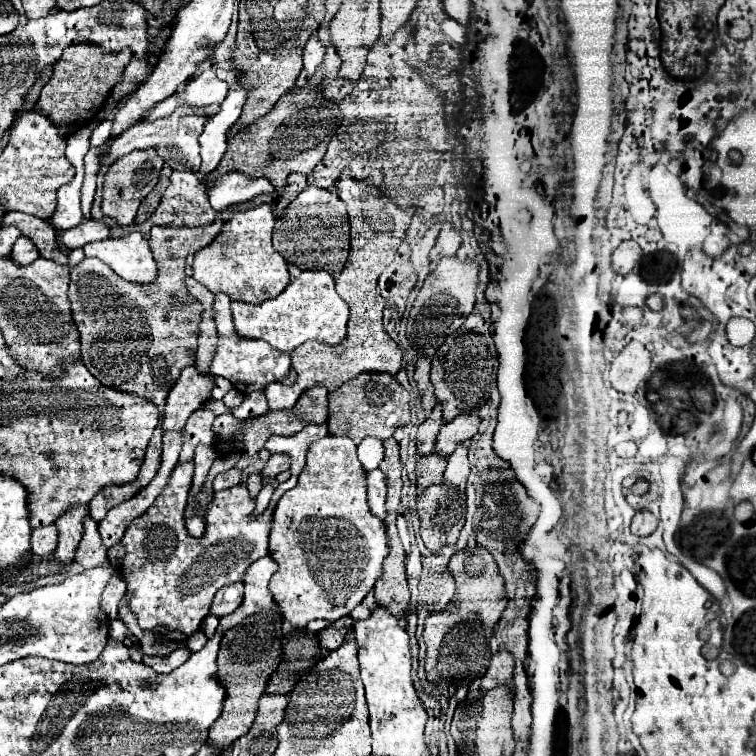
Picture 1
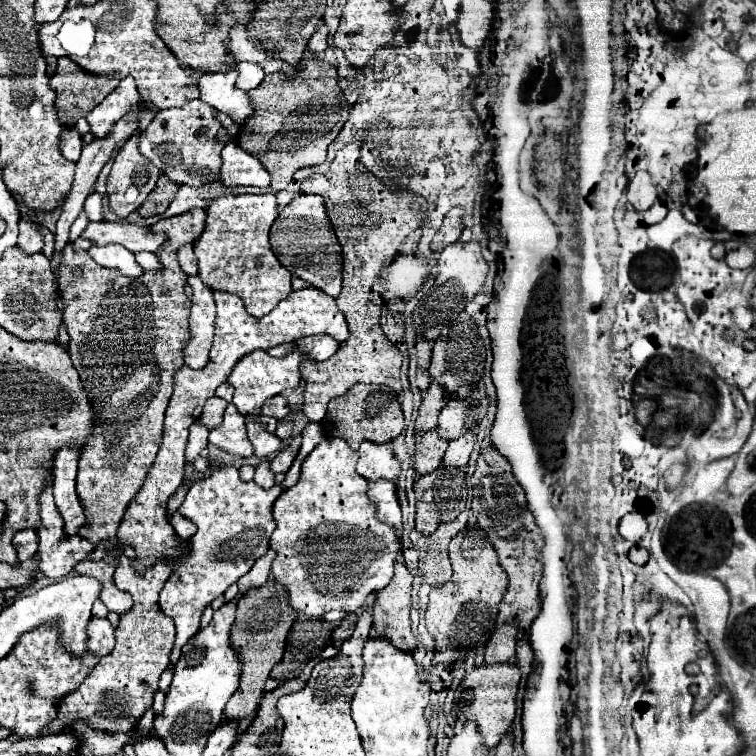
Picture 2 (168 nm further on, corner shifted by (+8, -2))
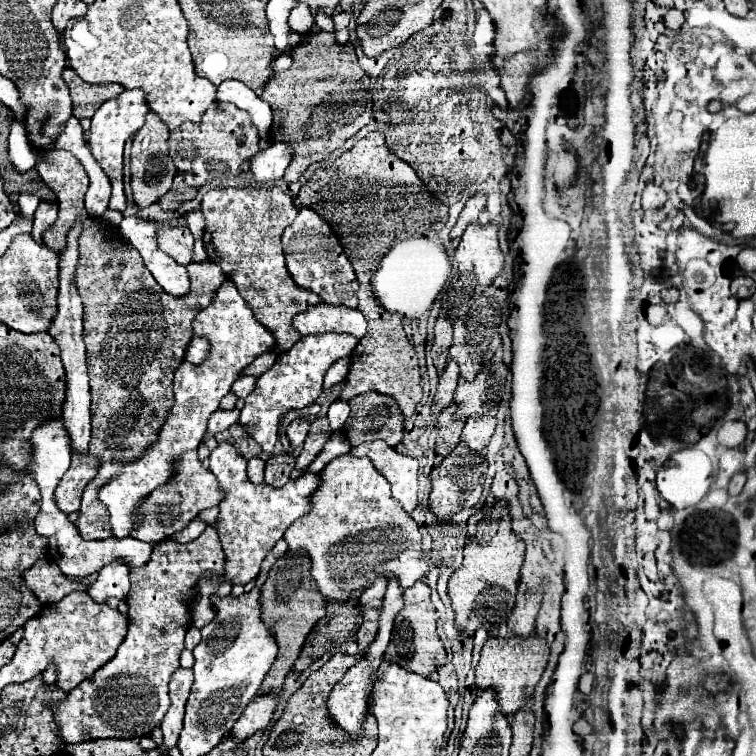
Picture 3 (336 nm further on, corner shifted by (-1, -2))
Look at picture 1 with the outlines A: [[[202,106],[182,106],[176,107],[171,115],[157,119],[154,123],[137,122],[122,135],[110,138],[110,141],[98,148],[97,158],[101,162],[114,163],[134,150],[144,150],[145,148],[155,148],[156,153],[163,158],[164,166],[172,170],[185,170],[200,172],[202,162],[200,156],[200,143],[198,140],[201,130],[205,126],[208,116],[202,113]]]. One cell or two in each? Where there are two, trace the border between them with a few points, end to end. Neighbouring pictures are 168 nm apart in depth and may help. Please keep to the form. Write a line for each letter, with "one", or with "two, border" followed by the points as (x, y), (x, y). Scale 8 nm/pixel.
A: one

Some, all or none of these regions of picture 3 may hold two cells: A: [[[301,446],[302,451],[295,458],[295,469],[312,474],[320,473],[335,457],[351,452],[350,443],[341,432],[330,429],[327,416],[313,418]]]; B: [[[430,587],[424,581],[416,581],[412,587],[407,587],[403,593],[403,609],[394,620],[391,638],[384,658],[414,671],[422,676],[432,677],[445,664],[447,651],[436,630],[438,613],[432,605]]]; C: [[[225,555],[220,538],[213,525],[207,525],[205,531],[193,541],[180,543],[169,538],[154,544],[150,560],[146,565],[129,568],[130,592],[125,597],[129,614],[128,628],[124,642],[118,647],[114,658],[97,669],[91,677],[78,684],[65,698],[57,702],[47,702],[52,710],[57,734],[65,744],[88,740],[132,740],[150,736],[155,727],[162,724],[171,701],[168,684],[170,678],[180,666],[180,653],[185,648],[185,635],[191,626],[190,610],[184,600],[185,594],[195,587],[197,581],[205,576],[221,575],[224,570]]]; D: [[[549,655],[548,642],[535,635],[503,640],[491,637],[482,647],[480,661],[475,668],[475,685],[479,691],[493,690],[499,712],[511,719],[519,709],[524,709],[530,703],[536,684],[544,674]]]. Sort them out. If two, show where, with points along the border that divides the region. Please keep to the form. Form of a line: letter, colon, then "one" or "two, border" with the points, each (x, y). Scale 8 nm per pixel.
A: two, border (333, 432), (320, 452), (305, 471)
B: one
C: one
D: one

